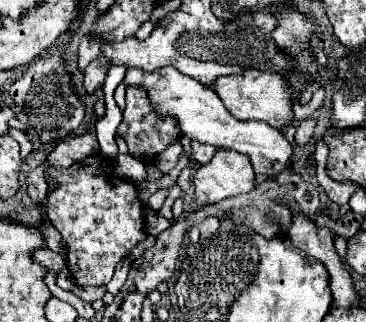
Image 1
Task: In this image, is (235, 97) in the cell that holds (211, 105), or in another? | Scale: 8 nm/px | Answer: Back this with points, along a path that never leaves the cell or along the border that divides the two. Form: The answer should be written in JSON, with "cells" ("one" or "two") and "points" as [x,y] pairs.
{"cells":"two","points":[[211,86],[226,106],[226,109],[236,119],[264,121],[264,123],[268,123],[268,125],[280,130]]}

